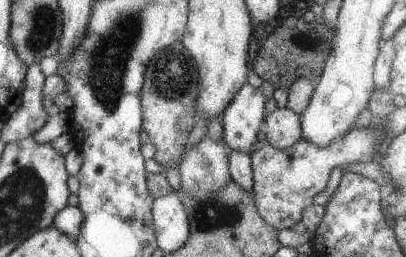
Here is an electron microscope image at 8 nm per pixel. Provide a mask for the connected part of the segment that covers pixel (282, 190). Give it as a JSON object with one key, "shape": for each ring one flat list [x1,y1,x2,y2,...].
{"shape":[[377,126,360,127,349,130,328,146,320,148,303,139,285,149,277,149,269,144,250,154,252,167,254,204,267,225,276,230,292,228,301,219,301,213,312,204,313,195,325,187,329,172,333,167,347,163,371,160,378,147,380,129]]}

